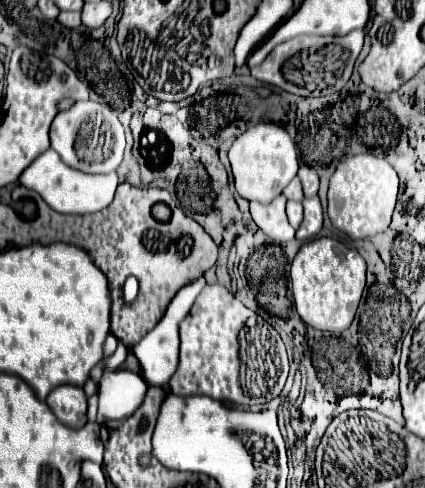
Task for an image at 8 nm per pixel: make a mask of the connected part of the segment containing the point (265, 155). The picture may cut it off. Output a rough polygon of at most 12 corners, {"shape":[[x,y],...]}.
{"shape":[[276,123],[244,131],[228,151],[240,197],[274,201],[298,173]]}

